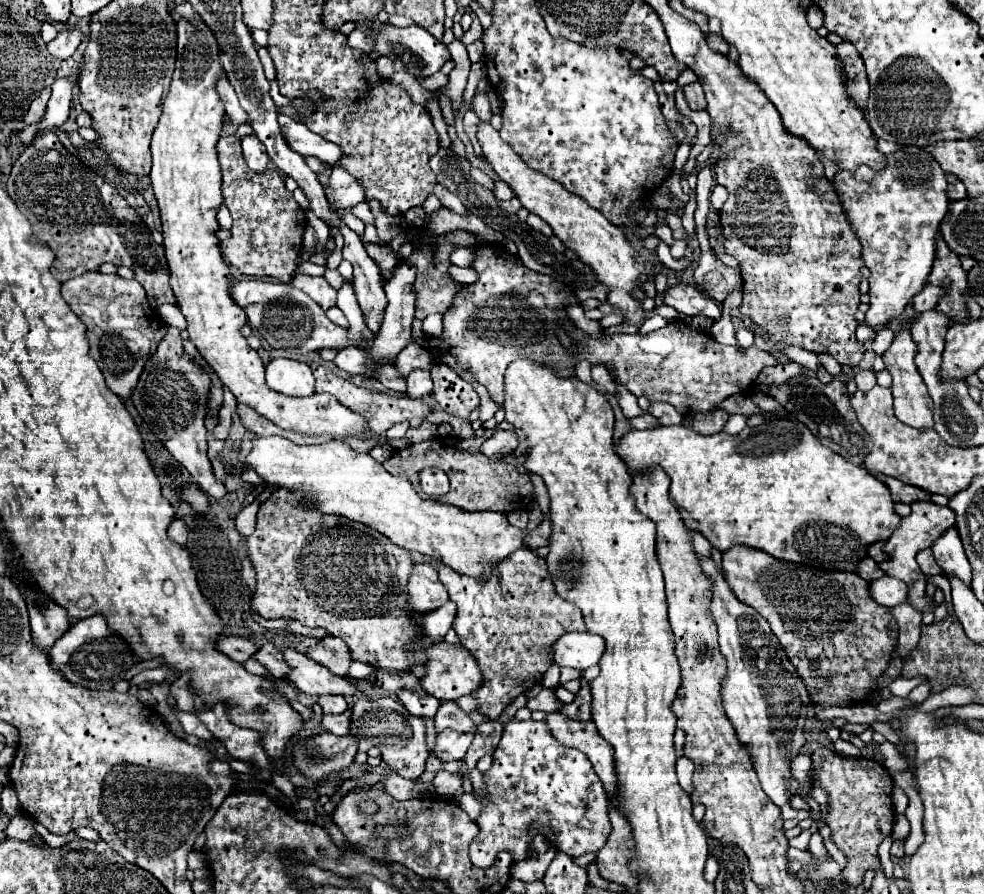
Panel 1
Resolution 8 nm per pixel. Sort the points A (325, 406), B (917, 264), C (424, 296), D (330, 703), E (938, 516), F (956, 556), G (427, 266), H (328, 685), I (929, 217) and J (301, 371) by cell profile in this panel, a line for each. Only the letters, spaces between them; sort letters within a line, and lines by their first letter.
A
B I
C G
D
E
F
H
J

